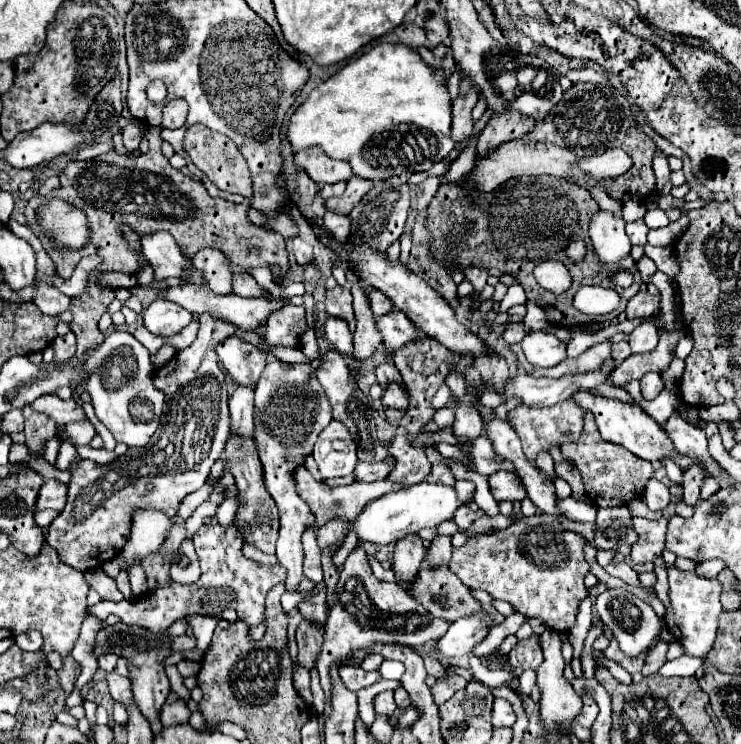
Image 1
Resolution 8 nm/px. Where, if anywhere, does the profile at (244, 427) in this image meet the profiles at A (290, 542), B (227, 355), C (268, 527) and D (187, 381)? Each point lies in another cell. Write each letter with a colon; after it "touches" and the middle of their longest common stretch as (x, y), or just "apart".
A: touches (253, 412)
B: touches (247, 384)
C: touches (241, 435)
D: touches (229, 414)

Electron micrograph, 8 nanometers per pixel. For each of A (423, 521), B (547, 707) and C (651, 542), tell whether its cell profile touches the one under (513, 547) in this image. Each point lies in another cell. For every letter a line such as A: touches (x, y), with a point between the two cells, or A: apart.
A: apart
B: touches (554, 630)
C: apart

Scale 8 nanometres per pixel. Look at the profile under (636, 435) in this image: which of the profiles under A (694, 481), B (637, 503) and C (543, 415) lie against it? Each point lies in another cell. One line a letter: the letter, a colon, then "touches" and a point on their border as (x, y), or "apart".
A: touches (697, 468)
B: apart
C: touches (578, 403)

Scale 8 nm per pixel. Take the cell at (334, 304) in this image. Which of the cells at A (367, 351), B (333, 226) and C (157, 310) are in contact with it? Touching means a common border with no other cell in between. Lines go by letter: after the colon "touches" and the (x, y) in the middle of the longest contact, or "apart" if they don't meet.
A: touches (352, 307)
B: apart
C: apart

